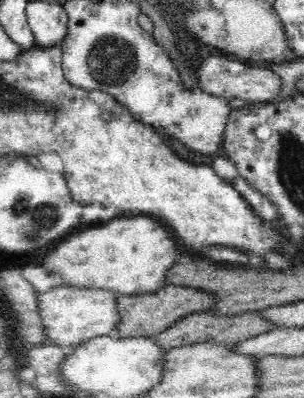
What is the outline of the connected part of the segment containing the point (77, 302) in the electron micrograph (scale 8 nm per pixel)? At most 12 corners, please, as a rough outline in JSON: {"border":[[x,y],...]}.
{"border":[[118,292],[37,294],[46,339],[76,347],[114,334]]}

